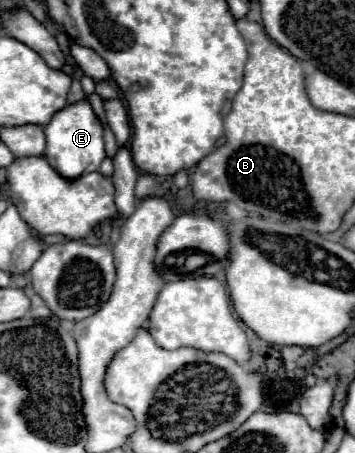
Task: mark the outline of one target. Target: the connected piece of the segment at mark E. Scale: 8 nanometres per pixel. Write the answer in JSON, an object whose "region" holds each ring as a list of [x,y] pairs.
{"region":[[[88,100],[66,106],[56,112],[52,122],[44,128],[46,134],[46,160],[48,164],[64,174],[64,178],[78,178],[80,174],[96,172],[106,158],[104,140],[102,140],[102,124],[96,118]]]}

